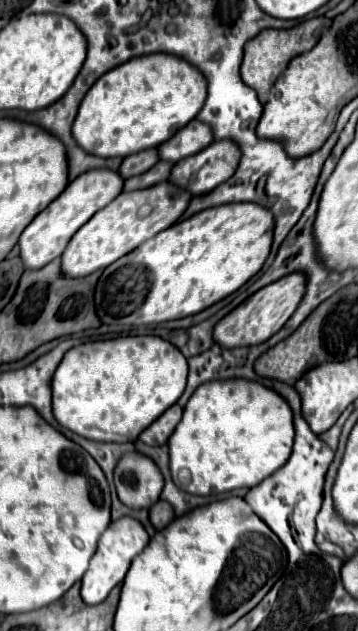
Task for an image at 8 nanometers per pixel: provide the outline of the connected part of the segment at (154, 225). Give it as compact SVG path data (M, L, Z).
M170 182L156 184L152 188L122 192L116 196L106 208L98 210L68 242L62 254L64 276L84 278L96 270L104 270L118 258L132 252L136 246L156 236L160 230L170 228L186 210L190 202L190 194L184 188L178 188Z

